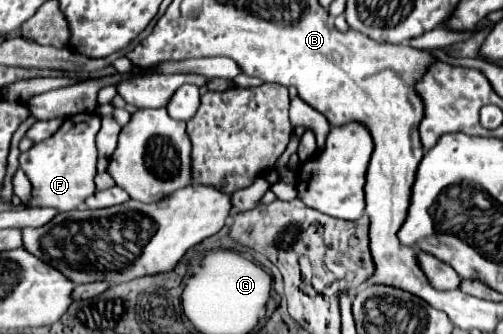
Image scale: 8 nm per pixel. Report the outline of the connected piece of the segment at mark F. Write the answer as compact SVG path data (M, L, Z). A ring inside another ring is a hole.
M77 113L67 117L55 135L35 143L27 153L21 153L19 165L31 181L31 199L27 207L53 207L57 211L73 211L79 209L87 197L95 193L95 135L99 129L101 117L97 113Z

